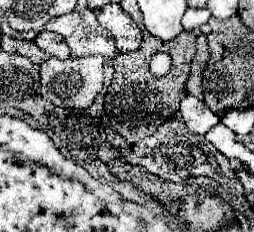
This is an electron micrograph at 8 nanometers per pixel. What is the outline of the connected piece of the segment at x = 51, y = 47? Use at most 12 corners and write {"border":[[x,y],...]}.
{"border":[[43,31],[37,47],[51,57],[67,59],[69,47],[59,33]]}

